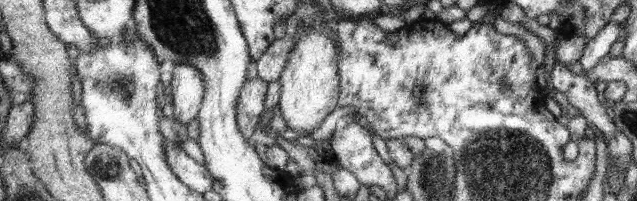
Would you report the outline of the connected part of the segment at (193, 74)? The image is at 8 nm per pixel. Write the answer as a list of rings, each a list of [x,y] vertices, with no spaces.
[[[176,64],[170,79],[174,120],[188,124],[198,118],[206,95],[204,77],[191,64]]]

